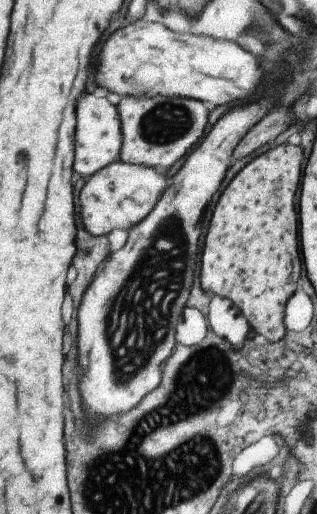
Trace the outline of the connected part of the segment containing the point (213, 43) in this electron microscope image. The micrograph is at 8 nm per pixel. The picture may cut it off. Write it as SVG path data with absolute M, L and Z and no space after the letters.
M145 20L117 28L107 36L97 56L95 72L97 86L122 97L183 96L213 106L245 100L259 82L261 70L255 58L237 44L211 36L193 36L191 32L175 34L161 24Z

